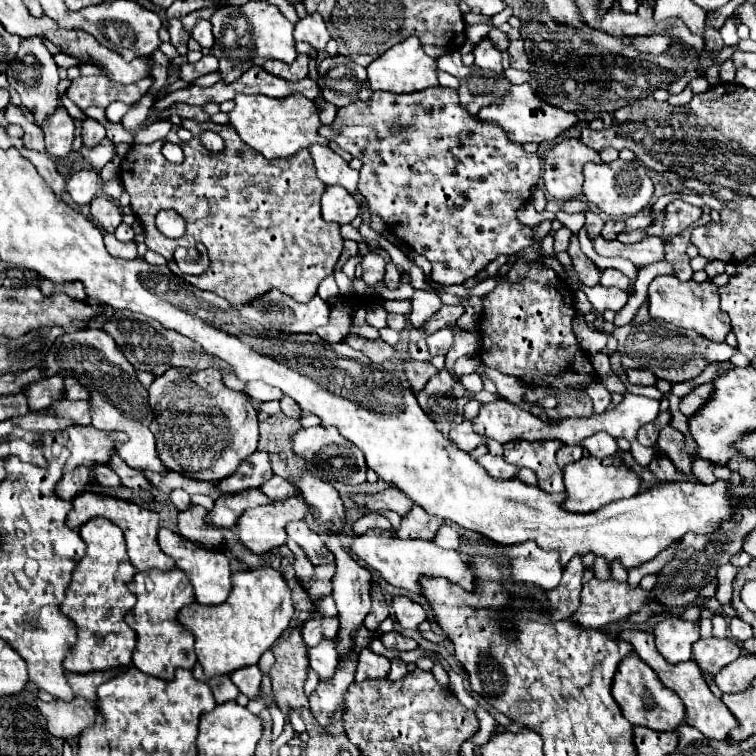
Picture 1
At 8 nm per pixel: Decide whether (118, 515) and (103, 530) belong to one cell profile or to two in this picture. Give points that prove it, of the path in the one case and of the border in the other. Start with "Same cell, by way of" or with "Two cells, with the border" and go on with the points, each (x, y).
Two cells, with the border (78, 531), (78, 528), (81, 528), (87, 521), (98, 518), (107, 519), (107, 521), (119, 527), (125, 536), (128, 556), (136, 572)

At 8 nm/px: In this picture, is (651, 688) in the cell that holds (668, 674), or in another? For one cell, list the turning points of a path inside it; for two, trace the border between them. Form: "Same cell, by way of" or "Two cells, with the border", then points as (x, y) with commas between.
Two cells, with the border (634, 652), (641, 658), (643, 663), (646, 663), (655, 671), (659, 681), (665, 687), (672, 689), (679, 695), (685, 710), (684, 724)

